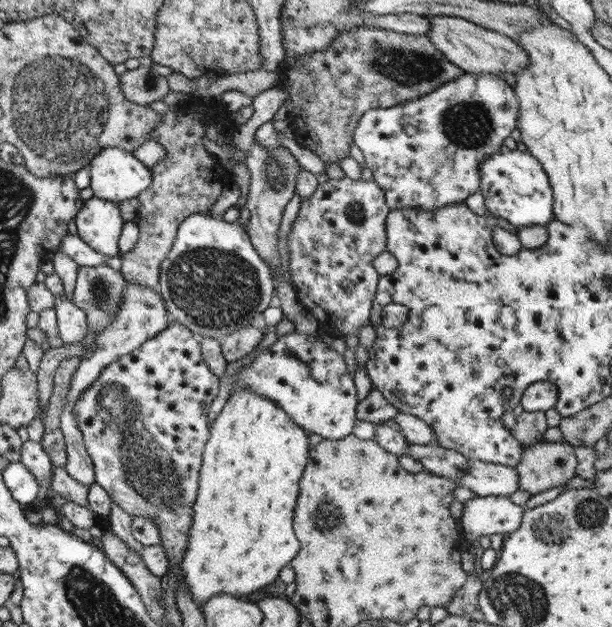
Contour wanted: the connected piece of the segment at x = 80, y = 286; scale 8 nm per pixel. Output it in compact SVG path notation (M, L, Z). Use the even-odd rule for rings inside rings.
M106 264L79 266L76 270L70 295L74 305L85 313L88 329L95 338L112 320L122 298L124 283L120 271Z

